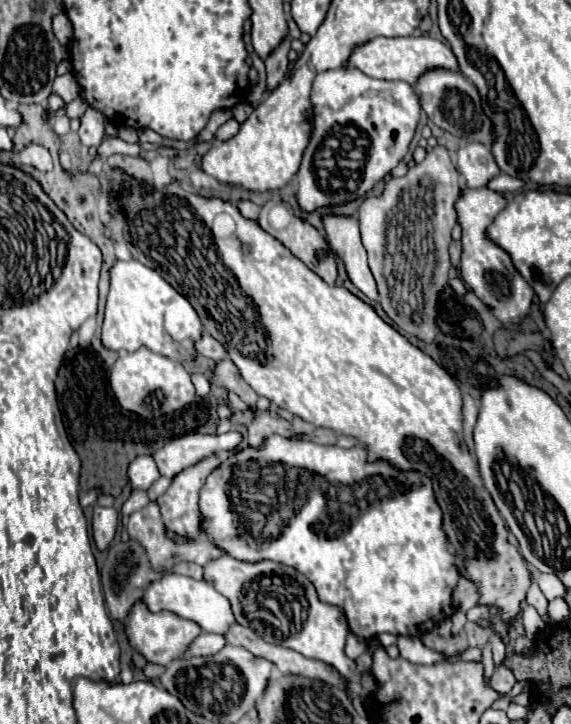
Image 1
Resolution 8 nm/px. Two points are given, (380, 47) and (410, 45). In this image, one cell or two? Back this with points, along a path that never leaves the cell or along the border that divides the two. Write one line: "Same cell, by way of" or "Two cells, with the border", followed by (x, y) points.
Same cell, by way of (394, 45)

